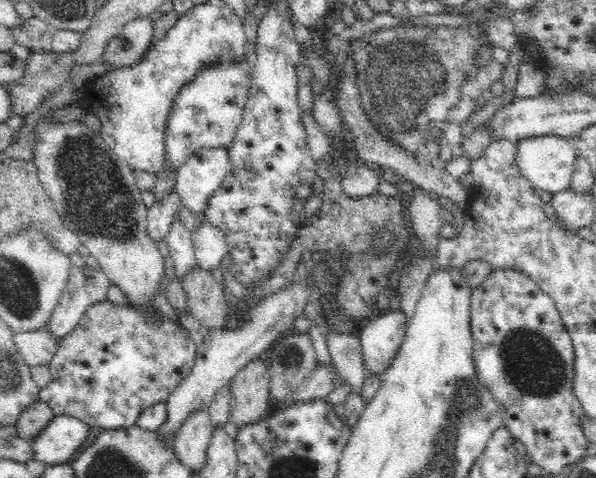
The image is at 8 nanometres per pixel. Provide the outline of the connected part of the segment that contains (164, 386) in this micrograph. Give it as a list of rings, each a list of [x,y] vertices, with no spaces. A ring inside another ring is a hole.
[[[103,299],[92,304],[78,320],[78,325],[60,338],[53,358],[48,362],[51,382],[40,389],[39,400],[46,402],[53,414],[78,418],[91,428],[126,429],[136,424],[142,410],[167,400],[171,391],[191,372],[196,356],[191,334],[169,318],[164,317],[163,326],[160,326],[128,304],[115,305]]]

